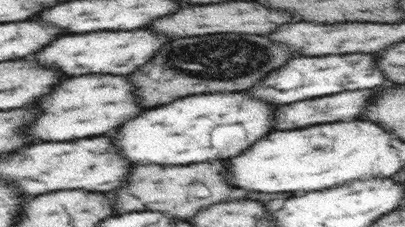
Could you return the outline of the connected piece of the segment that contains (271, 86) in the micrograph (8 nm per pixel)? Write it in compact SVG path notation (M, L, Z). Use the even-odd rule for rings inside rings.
M346 54L346 56L302 56L292 58L276 72L272 70L260 84L248 88L246 92L252 96L258 96L264 102L272 104L290 104L306 98L318 98L318 96L330 96L344 90L364 90L364 88L376 88L384 84L384 76L378 70L376 56L372 54Z

